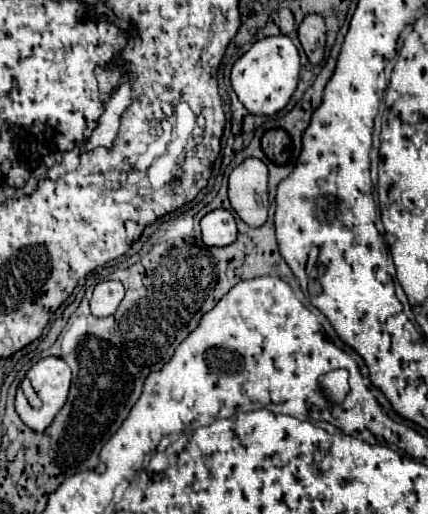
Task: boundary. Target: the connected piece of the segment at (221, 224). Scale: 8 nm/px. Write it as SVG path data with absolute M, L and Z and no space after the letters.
M213 210L201 220L203 242L207 246L229 246L237 240L237 226L229 210Z

